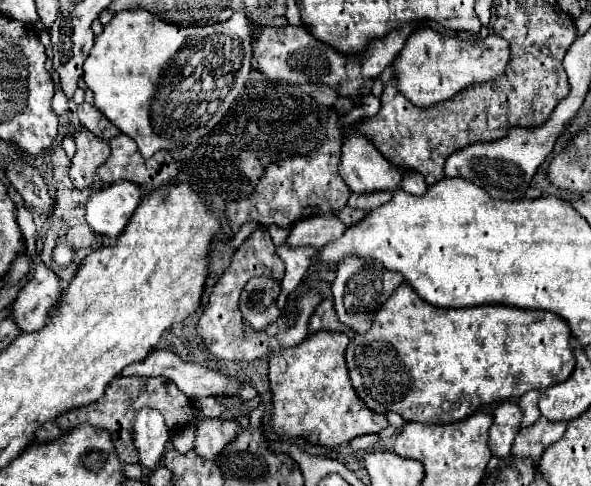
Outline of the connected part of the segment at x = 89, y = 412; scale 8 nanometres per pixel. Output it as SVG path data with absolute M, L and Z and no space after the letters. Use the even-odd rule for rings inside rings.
M120 375L110 383L110 387L106 387L106 395L100 401L60 415L56 419L56 423L62 427L62 431L70 431L70 429L78 427L80 423L88 423L92 427L106 429L106 431L112 433L116 445L118 447L122 445L122 459L126 463L138 463L138 451L134 451L134 435L132 435L130 427L134 423L134 415L142 407L158 409L164 415L170 431L180 431L180 429L188 427L198 415L198 409L192 403L192 399L188 399L170 379L164 379L164 377L124 377L124 375Z

